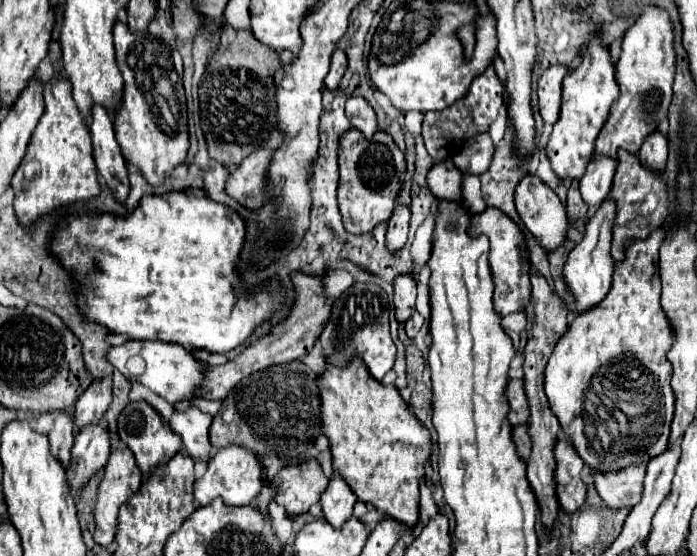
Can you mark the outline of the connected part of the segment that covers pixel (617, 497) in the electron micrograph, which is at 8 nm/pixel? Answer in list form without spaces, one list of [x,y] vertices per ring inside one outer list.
[[[631,465],[621,473],[591,473],[599,497],[611,509],[633,509],[643,497],[647,465]]]

